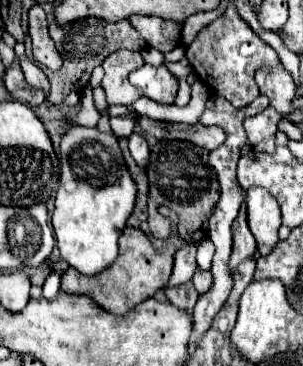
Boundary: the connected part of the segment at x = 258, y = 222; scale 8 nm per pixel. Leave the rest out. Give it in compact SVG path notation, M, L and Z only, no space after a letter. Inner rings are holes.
M249 189L247 191L247 221L249 229L257 239L259 255L267 255L275 249L279 241L279 225L281 213L275 197L265 189Z

